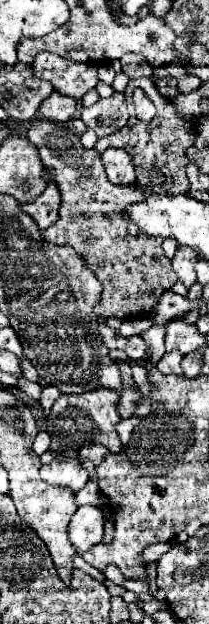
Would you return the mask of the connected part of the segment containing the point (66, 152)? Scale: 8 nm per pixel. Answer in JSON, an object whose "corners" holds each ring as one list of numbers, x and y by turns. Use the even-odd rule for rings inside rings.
{"corners":[[38,117,28,127,28,139,36,145,42,163,54,167,54,175,58,175,58,183,62,183,60,219,48,227,42,237,48,243,72,247,84,257,88,269,98,275,102,295,94,313,102,319,150,315,160,295,176,283,176,273,162,251,160,239,138,235,130,223,122,223,122,217,118,217,118,203,130,203,134,191,130,191,128,185,112,185,104,173,100,153,82,147,80,135,64,123]]}

